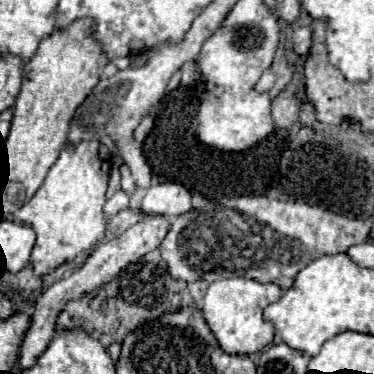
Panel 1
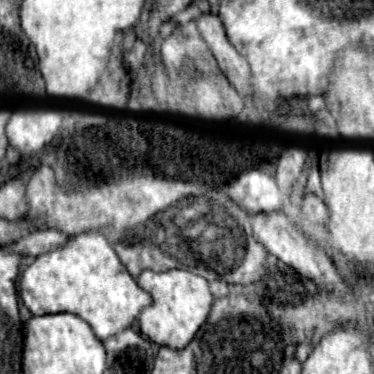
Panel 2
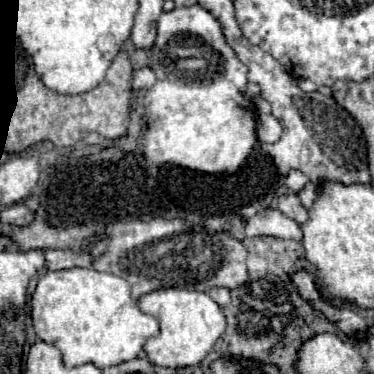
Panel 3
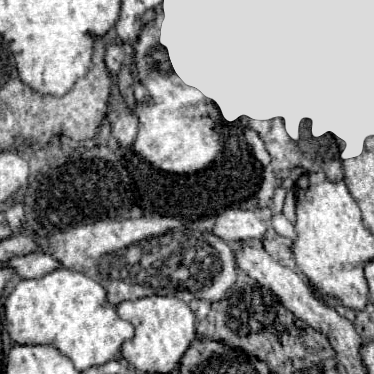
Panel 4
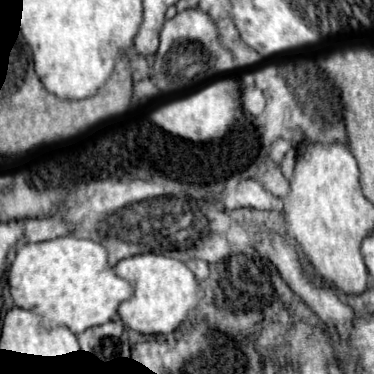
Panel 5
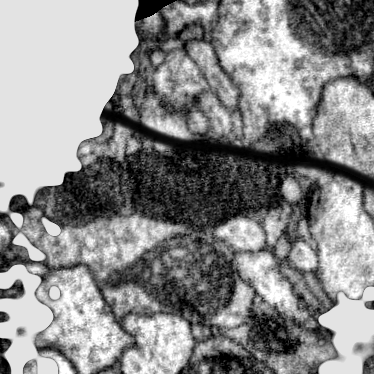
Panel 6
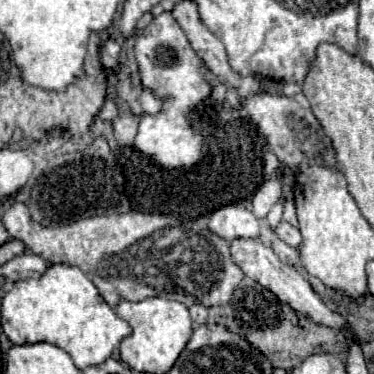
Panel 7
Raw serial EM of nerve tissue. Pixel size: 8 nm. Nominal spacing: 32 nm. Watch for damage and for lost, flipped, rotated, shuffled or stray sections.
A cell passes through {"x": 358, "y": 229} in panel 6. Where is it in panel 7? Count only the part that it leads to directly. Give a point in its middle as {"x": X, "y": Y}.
{"x": 337, "y": 243}

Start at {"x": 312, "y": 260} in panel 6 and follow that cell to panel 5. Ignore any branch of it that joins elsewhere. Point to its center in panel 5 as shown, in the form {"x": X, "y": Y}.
{"x": 273, "y": 181}

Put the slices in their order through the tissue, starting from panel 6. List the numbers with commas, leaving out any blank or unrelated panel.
6, 2, 7, 1, 4, 5, 3

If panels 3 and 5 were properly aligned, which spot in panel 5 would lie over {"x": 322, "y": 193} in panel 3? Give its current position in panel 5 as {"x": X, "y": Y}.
{"x": 302, "y": 158}

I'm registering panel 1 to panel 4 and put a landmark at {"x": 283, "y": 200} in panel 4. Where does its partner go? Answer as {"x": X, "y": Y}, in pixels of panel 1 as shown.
{"x": 121, "y": 173}

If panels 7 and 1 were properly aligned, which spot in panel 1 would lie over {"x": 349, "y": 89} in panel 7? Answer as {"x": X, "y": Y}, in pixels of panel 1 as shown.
{"x": 63, "y": 58}

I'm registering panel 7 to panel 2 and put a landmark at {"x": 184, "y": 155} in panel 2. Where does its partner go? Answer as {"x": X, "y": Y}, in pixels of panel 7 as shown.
{"x": 159, "y": 191}

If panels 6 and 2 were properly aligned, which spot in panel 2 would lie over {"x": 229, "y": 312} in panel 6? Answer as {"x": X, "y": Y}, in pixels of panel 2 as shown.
{"x": 244, "y": 271}

